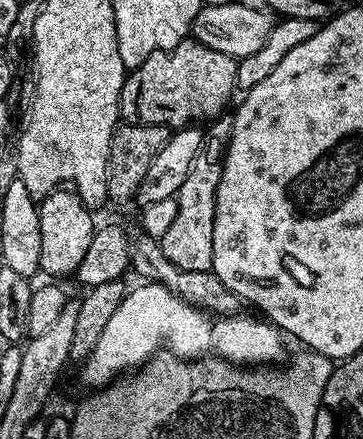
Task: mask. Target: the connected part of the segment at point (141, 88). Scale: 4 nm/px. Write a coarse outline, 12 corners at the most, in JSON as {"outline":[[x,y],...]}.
{"outline":[[186,41],[126,74],[120,118],[226,114],[238,60]]}

